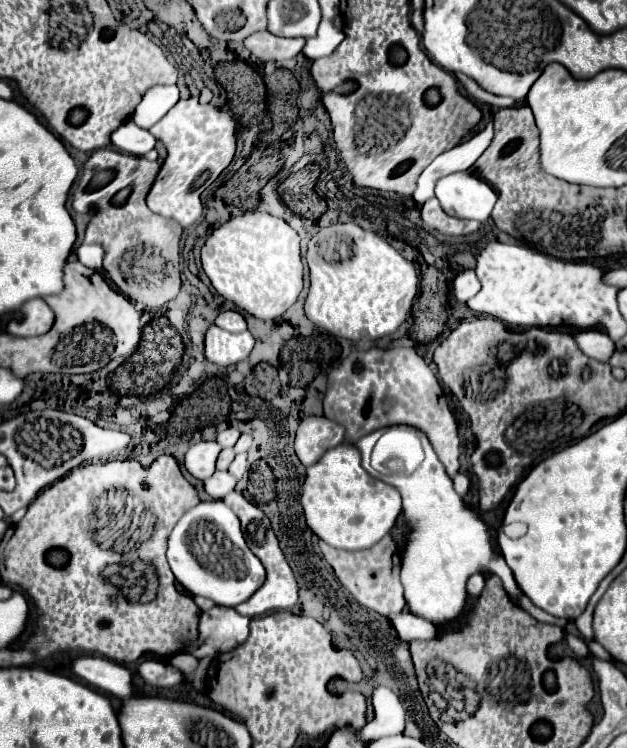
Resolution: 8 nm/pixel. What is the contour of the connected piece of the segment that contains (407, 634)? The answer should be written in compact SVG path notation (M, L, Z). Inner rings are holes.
M401 610L399 614L389 614L387 616L393 624L393 628L397 630L399 638L405 640L405 642L411 642L411 640L429 640L431 636L437 634L437 628L419 618L419 616L413 616L409 610Z

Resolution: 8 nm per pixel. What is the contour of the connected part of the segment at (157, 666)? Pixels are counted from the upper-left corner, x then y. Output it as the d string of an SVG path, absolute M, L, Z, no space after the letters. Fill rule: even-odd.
M159 660L141 662L137 668L137 674L143 678L145 684L149 684L153 688L171 688L185 680L181 670L173 668L167 662L159 662Z

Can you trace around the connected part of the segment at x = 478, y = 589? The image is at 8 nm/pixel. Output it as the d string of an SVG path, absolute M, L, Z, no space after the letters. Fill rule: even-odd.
M475 574L472 575L466 585L467 593L472 599L477 599L481 592L483 591L483 588L485 587L485 577L483 574Z

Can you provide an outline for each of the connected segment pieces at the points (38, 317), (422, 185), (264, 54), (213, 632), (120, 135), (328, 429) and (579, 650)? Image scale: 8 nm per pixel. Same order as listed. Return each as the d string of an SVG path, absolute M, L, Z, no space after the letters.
M27 300L19 312L9 320L7 324L7 332L13 336L39 336L51 330L55 316L51 312L51 308L39 300Z
M487 126L483 132L475 134L467 142L461 142L455 148L439 154L419 176L417 190L413 194L415 202L421 206L425 200L433 198L433 188L439 178L459 170L469 170L475 164L475 160L487 150L487 146L491 144L491 138L493 136L489 136L489 126Z
M261 30L251 34L245 40L245 48L259 60L289 60L295 58L301 48L303 48L305 40L303 38L281 38L271 34L269 30Z
M213 606L203 612L199 618L199 638L187 644L181 652L187 652L195 658L209 658L231 652L241 646L249 636L249 618L241 616L235 608Z
M131 120L121 124L113 134L111 134L111 144L123 152L129 152L129 154L145 154L149 150L153 150L155 146L155 138L139 128L137 124L133 124Z
M305 416L295 432L295 454L303 466L315 464L323 452L343 442L345 430L325 416Z
M567 636L567 642L569 642L569 648L579 656L579 658L587 658L589 656L589 650L587 650L587 644L581 640L581 638L577 638L577 636Z

